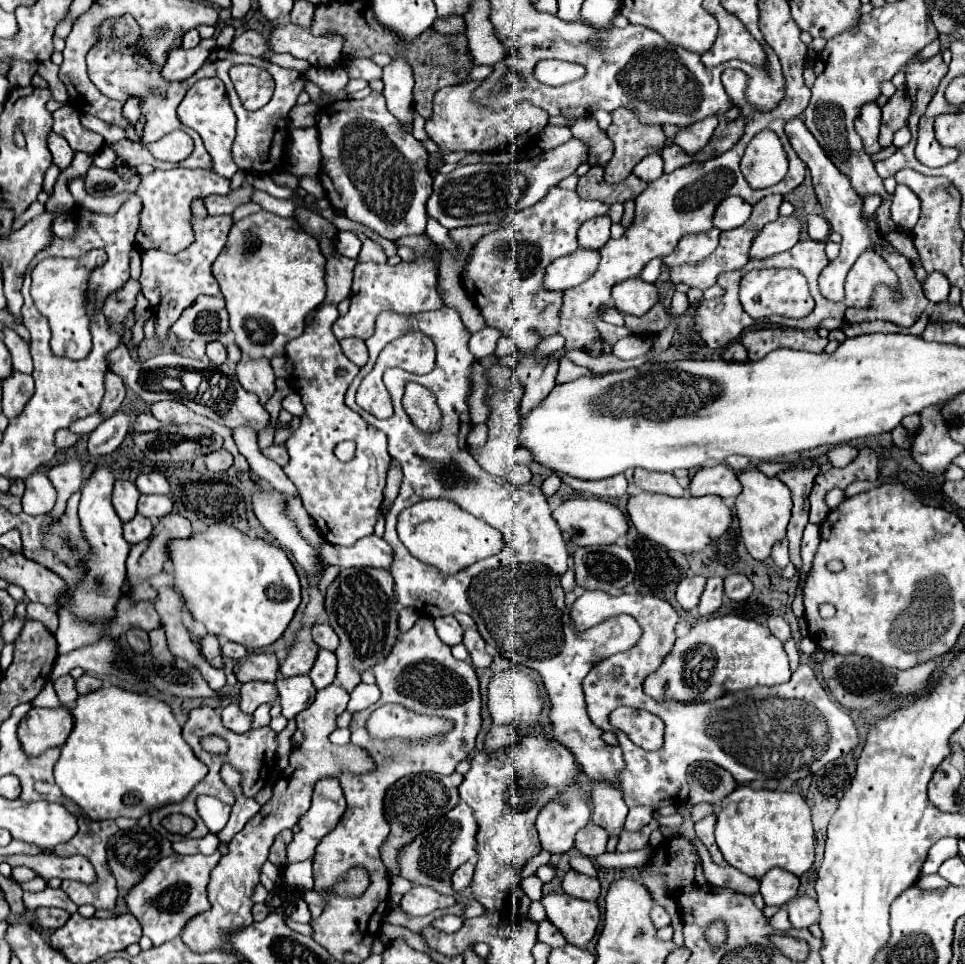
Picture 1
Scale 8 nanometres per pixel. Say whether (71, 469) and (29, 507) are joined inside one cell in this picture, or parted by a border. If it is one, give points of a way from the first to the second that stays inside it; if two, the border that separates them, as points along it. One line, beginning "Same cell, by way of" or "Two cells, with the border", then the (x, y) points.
Two cells, with the border (47, 472), (48, 478), (50, 478), (50, 480), (52, 481), (52, 484), (54, 485), (54, 488), (57, 492), (57, 500), (51, 513)

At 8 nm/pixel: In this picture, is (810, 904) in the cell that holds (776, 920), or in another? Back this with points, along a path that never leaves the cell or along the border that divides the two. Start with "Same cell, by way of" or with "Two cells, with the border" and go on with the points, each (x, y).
Two cells, with the border (785, 907), (788, 913), (789, 921), (791, 922), (791, 925), (793, 927)

